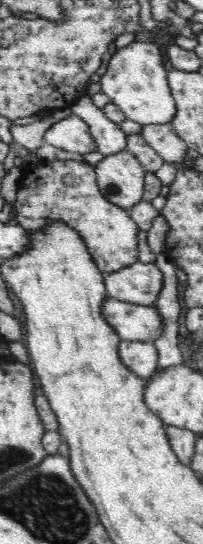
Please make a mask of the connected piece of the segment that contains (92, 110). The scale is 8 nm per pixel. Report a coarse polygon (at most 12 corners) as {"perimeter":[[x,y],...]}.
{"perimeter":[[83,98],[73,107],[102,155],[128,150],[127,134]]}

